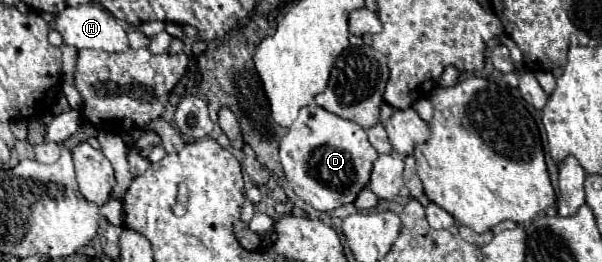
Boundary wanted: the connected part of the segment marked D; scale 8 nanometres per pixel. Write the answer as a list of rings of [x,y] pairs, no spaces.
[[[306,105],[280,141],[280,161],[294,193],[318,211],[332,211],[340,205],[354,203],[358,193],[368,185],[372,165],[378,159],[366,131],[318,105]]]

